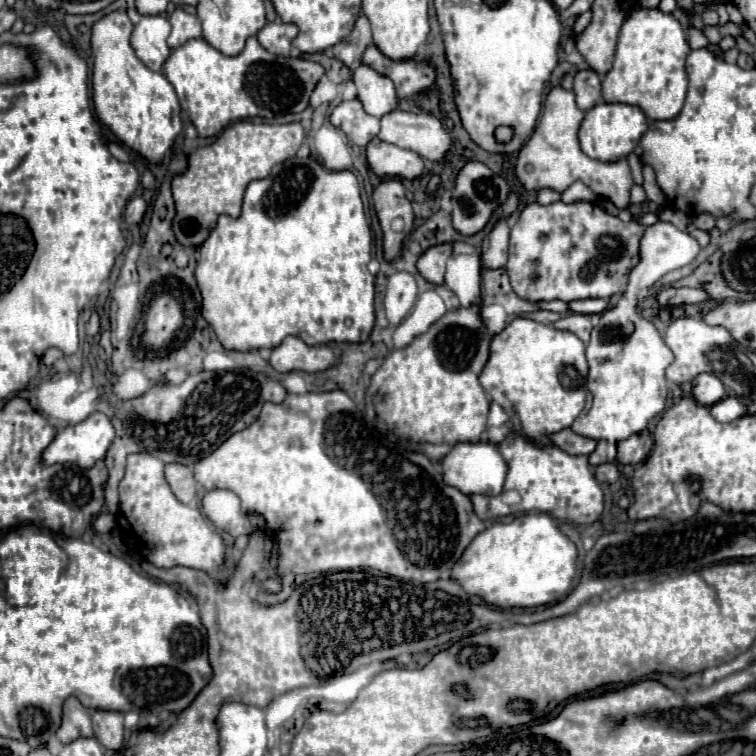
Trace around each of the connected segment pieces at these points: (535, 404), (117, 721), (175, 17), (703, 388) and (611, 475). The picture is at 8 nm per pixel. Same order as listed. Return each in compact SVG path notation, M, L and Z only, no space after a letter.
M514 318L492 338L490 358L480 374L480 384L508 412L516 432L530 440L540 440L568 428L584 410L588 376L584 350L584 342L572 332L530 318Z
M92 710L92 728L96 740L110 750L122 748L124 740L124 714L114 710Z
M176 8L170 14L170 24L172 24L172 32L168 36L168 46L170 48L178 48L180 44L192 40L192 38L200 38L202 36L202 28L200 28L200 20L180 8Z
M700 374L696 376L696 380L692 382L692 394L694 398L704 404L704 406L712 406L716 402L720 402L726 396L726 388L722 384L720 378L716 378L714 374Z
M614 462L596 466L596 480L598 482L610 482L610 484L616 482L618 480L618 466Z

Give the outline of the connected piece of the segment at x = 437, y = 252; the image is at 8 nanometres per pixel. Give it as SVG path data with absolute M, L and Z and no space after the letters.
M440 244L434 246L430 250L426 250L422 254L422 258L418 260L418 270L420 274L434 284L442 284L444 282L444 266L446 266L446 258L452 252L452 244Z

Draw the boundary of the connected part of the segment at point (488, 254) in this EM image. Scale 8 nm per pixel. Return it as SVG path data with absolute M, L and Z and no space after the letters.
M500 220L482 250L482 270L500 270L508 262L508 220Z

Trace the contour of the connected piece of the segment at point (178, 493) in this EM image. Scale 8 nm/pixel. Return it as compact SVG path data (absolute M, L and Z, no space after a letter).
M168 464L166 466L166 480L168 480L174 496L180 502L190 504L196 498L196 480L194 480L194 474L188 466Z

